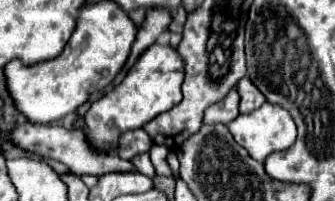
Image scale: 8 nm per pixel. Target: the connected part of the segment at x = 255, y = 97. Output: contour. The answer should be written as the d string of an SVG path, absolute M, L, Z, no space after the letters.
M246 76L238 82L238 92L240 92L240 114L248 114L266 102L264 94Z

